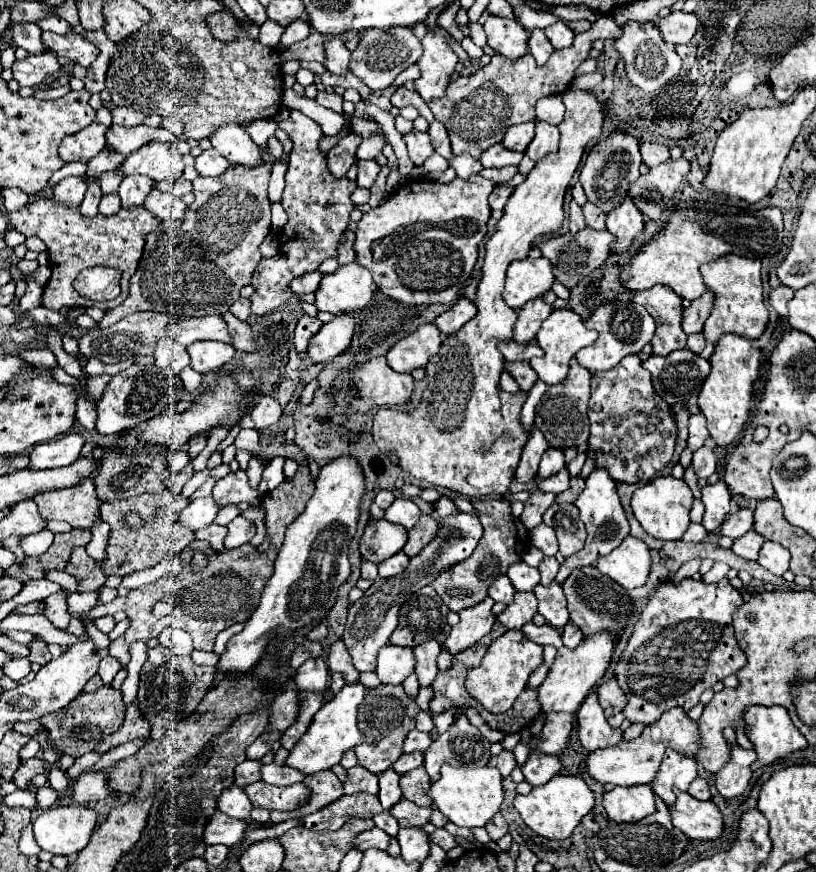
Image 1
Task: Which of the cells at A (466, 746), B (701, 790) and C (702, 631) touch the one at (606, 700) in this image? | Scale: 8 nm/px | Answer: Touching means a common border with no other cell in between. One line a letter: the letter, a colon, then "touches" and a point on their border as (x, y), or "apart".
A: apart
B: apart
C: touches (623, 692)

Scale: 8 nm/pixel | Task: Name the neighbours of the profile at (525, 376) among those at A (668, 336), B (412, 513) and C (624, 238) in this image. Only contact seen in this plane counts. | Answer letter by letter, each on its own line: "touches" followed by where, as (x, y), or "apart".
A: apart
B: apart
C: apart

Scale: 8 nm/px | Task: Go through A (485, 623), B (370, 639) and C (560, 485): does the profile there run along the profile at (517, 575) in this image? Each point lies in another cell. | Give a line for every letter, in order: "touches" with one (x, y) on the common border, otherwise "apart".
A: apart
B: apart
C: apart

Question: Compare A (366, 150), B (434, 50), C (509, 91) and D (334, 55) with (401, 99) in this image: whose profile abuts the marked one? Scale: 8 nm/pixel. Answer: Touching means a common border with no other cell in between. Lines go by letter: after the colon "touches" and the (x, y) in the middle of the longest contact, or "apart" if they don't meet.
A: apart
B: touches (421, 97)
C: touches (431, 111)
D: apart

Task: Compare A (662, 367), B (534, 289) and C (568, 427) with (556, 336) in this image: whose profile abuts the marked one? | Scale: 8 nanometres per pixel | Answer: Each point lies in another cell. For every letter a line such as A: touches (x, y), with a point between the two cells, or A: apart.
A: apart
B: apart
C: touches (567, 373)

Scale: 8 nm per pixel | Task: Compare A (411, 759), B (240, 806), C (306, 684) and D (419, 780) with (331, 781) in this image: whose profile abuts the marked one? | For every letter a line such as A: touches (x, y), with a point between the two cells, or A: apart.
A: apart
B: apart
C: apart
D: apart

